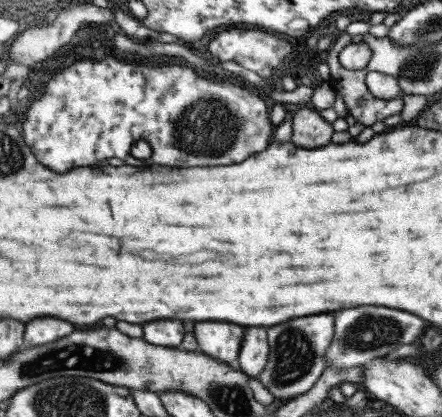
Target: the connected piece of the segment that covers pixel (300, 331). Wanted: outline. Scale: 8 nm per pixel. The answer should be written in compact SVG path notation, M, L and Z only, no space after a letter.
M308 315L267 327L269 355L266 367L256 377L274 399L294 398L307 392L326 369L326 349L334 339L334 315Z

